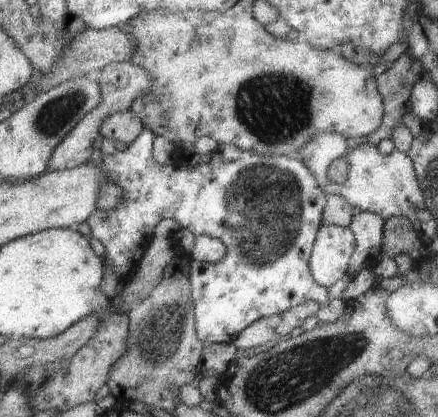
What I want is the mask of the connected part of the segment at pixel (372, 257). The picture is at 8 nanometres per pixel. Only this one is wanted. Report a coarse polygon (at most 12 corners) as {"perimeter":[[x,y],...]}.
{"perimeter":[[357,212],[357,245],[349,279],[373,270],[384,255],[385,218]]}

